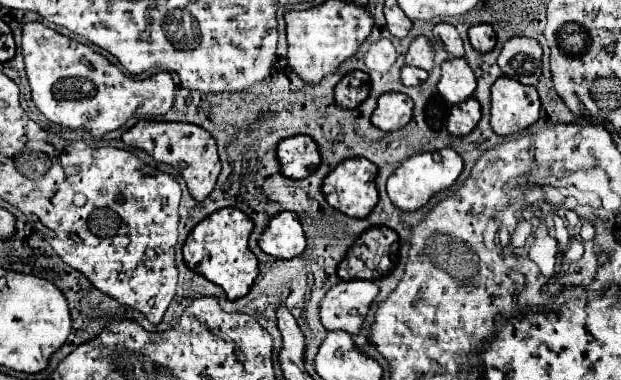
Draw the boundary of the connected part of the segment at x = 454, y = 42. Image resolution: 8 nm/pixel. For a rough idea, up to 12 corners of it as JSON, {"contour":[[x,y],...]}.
{"contour":[[435,24],[433,34],[449,56],[463,56],[463,42],[455,26]]}

